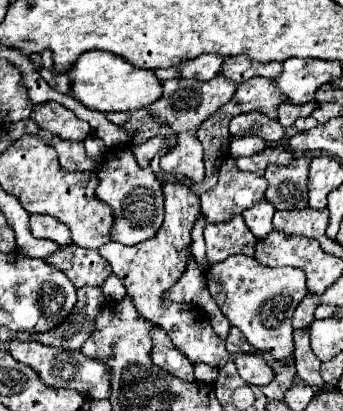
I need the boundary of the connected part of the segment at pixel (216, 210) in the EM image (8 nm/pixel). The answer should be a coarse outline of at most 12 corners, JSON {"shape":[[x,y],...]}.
{"shape":[[222,162],[202,194],[208,222],[230,220],[264,198],[262,174]]}

